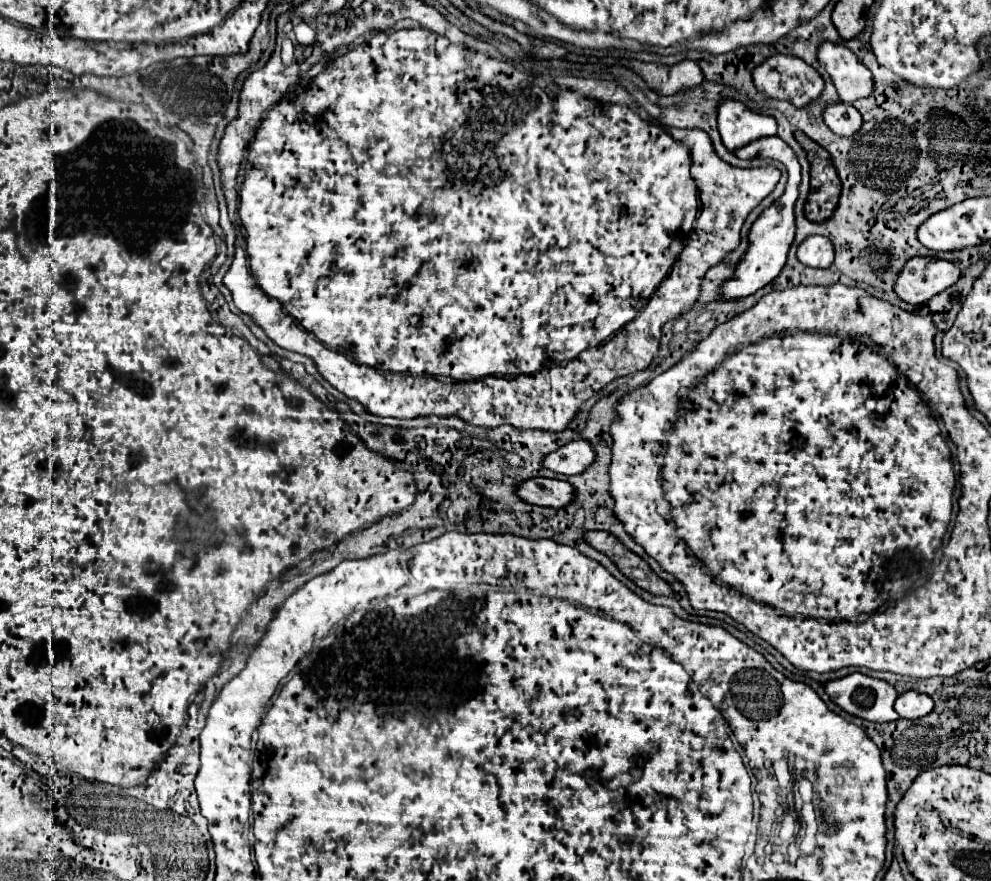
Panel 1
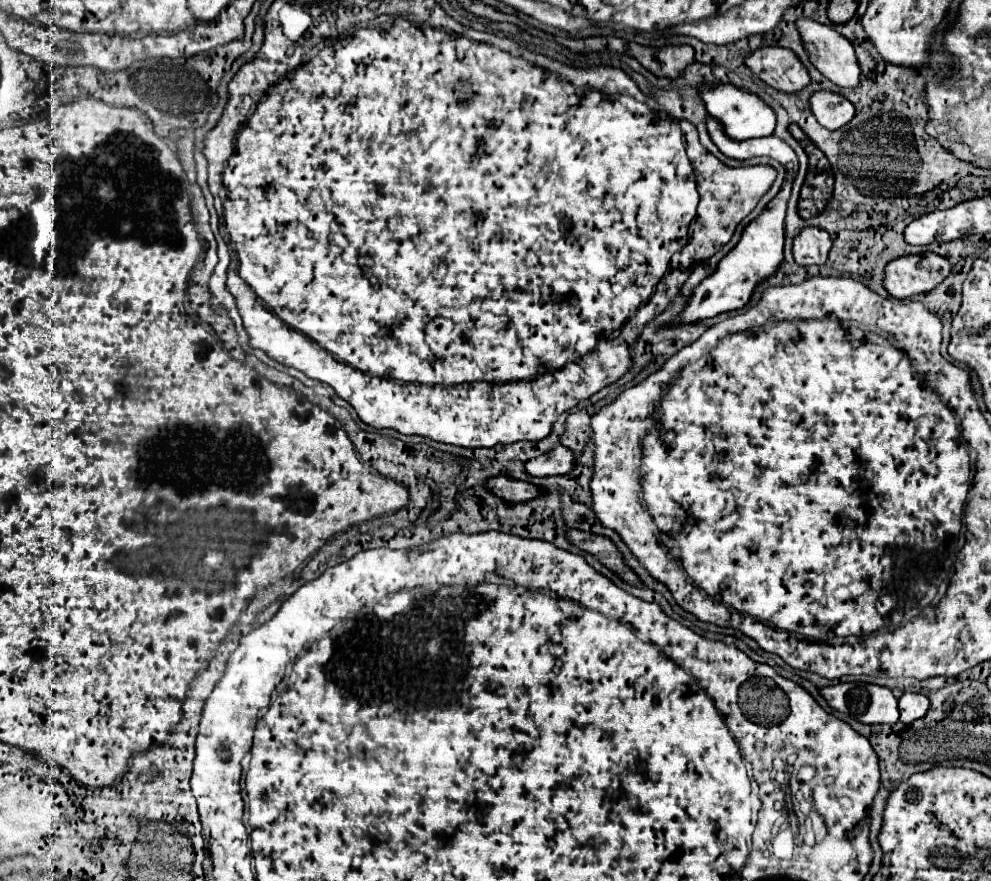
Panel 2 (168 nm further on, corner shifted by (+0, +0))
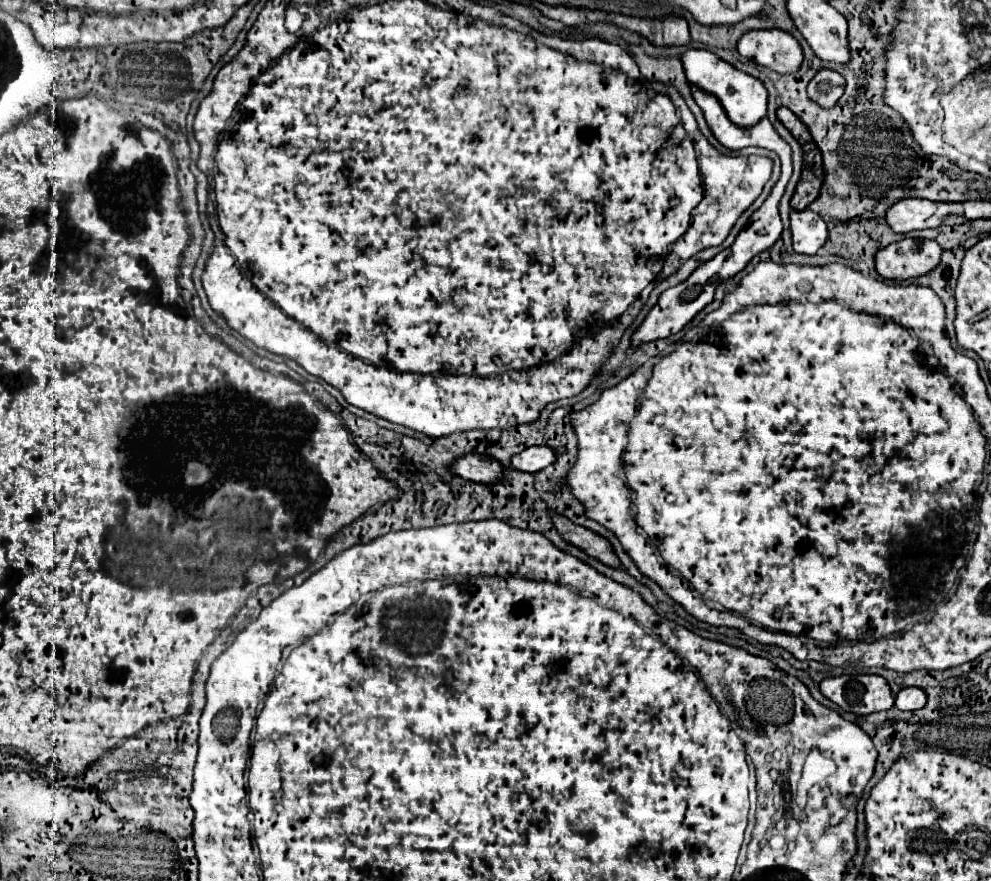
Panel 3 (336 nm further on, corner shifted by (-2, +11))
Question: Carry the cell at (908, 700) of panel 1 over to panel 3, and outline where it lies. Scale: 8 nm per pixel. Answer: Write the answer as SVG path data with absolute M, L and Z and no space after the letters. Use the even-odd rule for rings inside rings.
M902 688L896 694L896 708L900 710L918 710L926 704L926 692L922 688Z

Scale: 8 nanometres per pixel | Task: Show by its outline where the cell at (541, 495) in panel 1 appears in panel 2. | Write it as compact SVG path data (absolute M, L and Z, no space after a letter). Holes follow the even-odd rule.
M506 475L490 477L488 479L488 489L496 497L500 497L508 503L524 503L524 501L530 501L538 495L538 487L532 487L532 483L516 481L516 479L506 477Z

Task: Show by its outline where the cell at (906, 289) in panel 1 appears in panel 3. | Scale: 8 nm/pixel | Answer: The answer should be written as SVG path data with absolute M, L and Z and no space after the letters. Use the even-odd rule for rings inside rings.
M904 238L894 242L876 256L876 270L888 280L910 280L928 274L940 264L942 248L934 240Z

